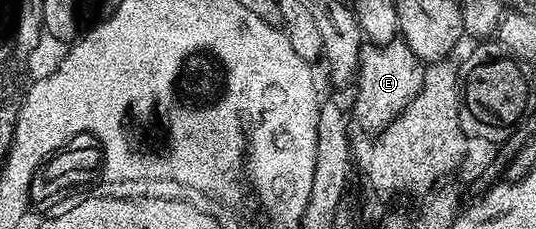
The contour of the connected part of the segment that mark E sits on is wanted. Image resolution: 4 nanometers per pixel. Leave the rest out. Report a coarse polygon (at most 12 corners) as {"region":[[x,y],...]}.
{"region":[[362,45],[351,118],[369,136],[421,90],[409,45]]}

